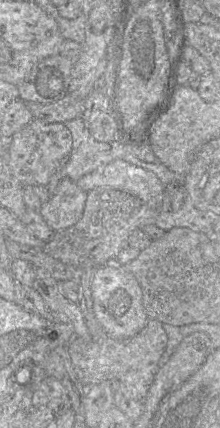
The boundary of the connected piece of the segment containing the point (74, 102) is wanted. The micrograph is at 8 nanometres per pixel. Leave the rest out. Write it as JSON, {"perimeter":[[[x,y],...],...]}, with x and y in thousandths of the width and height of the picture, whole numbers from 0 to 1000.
{"perimeter":[[[309,217],[264,236],[227,243],[118,238],[155,278],[182,278],[214,287],[300,287],[350,273],[368,273],[391,229],[327,227]]]}

